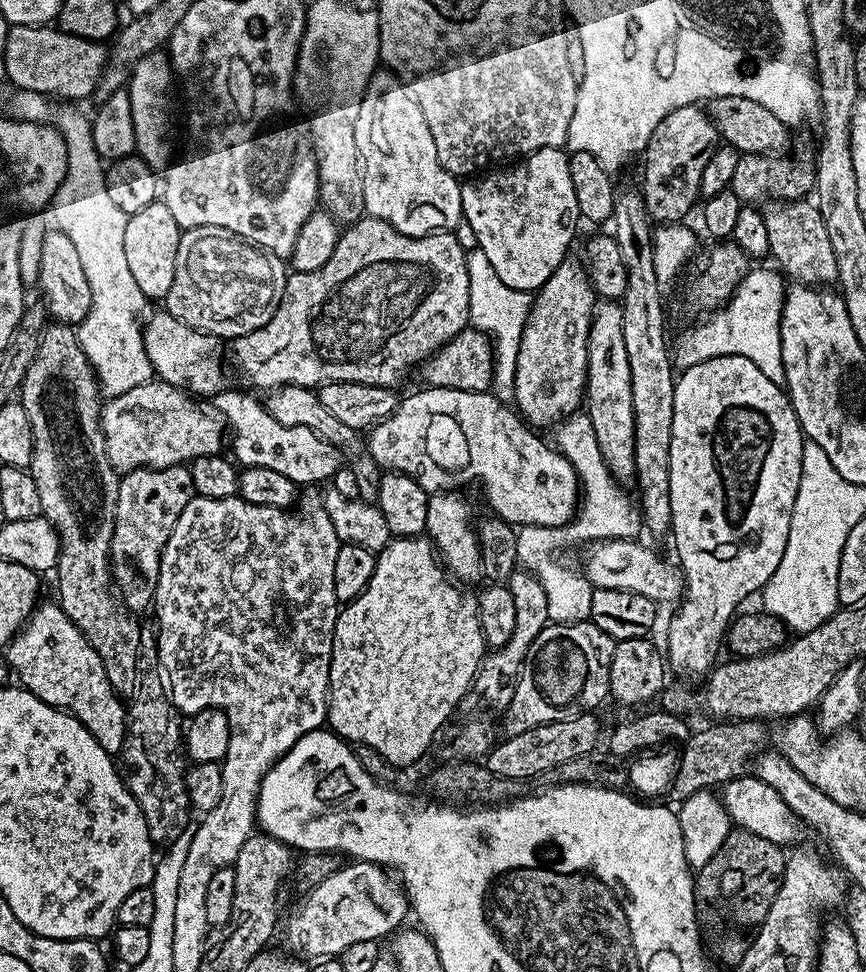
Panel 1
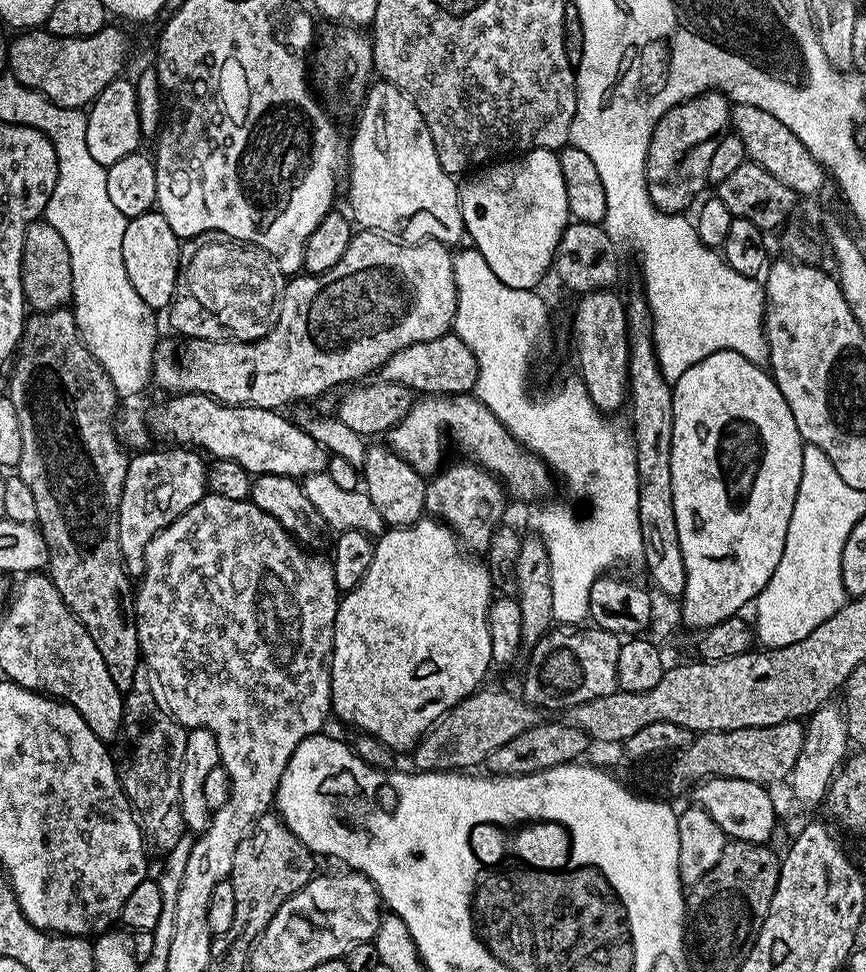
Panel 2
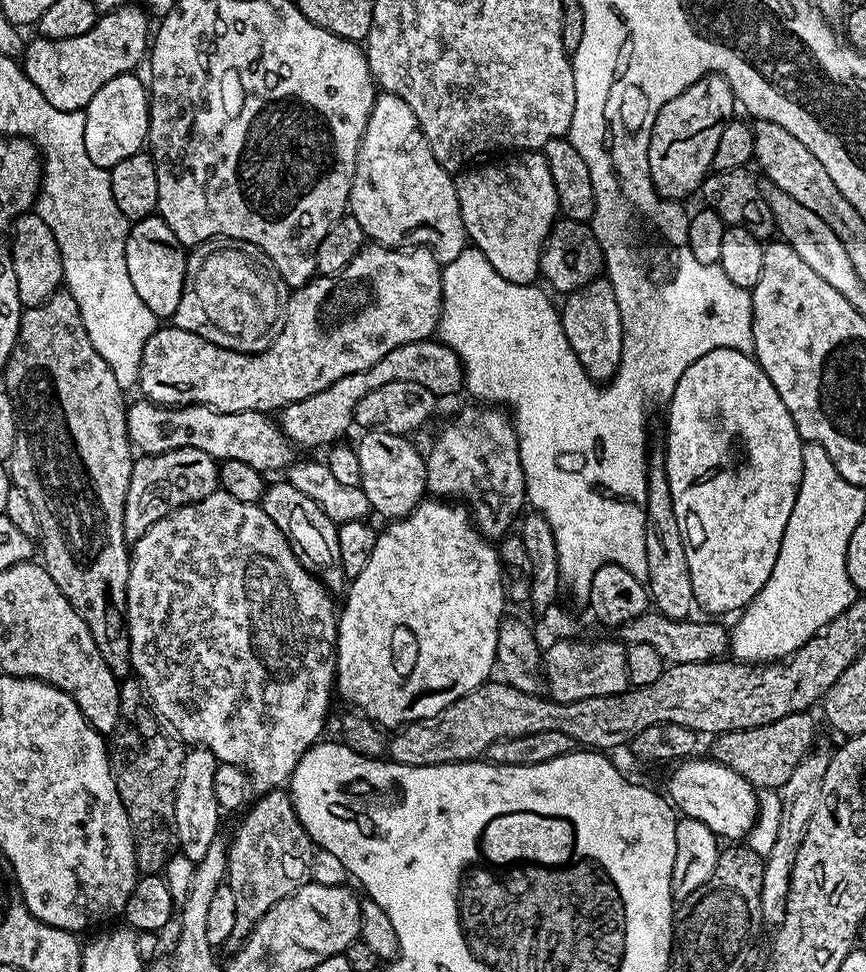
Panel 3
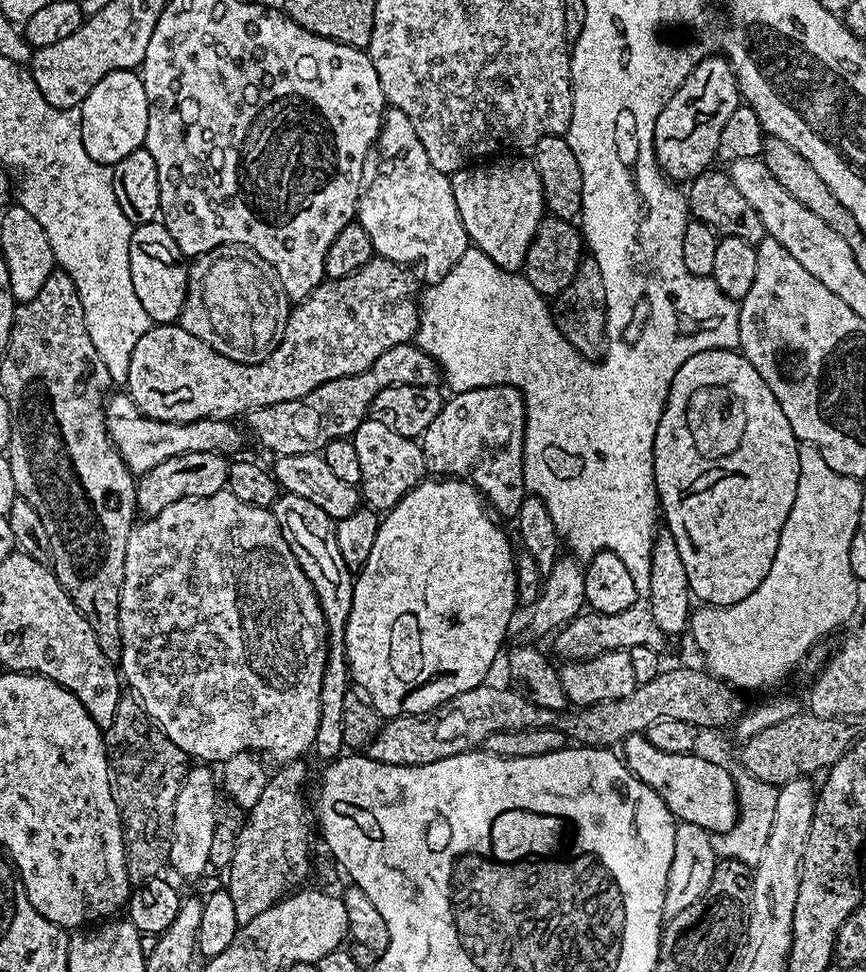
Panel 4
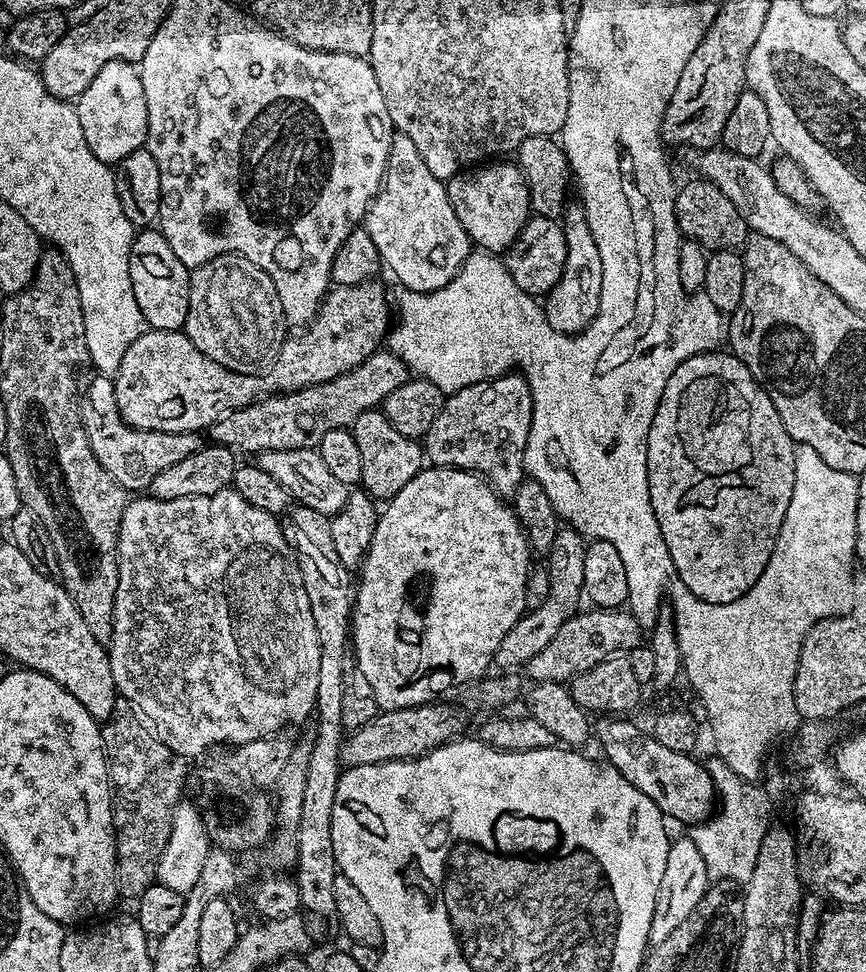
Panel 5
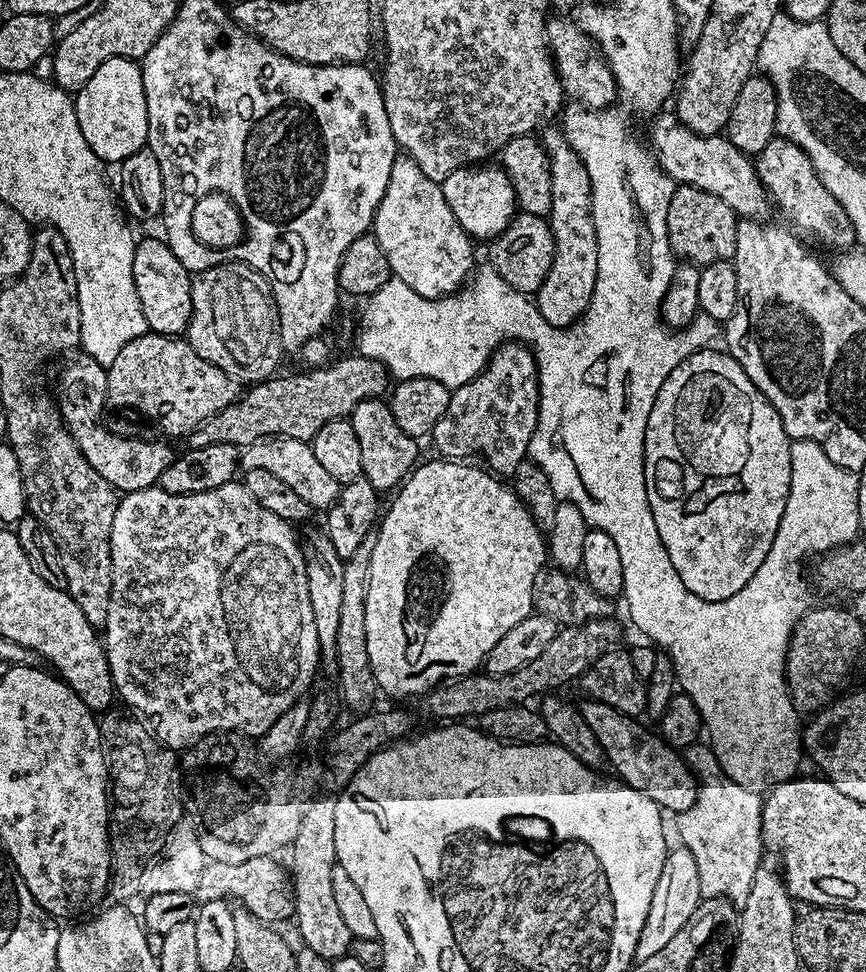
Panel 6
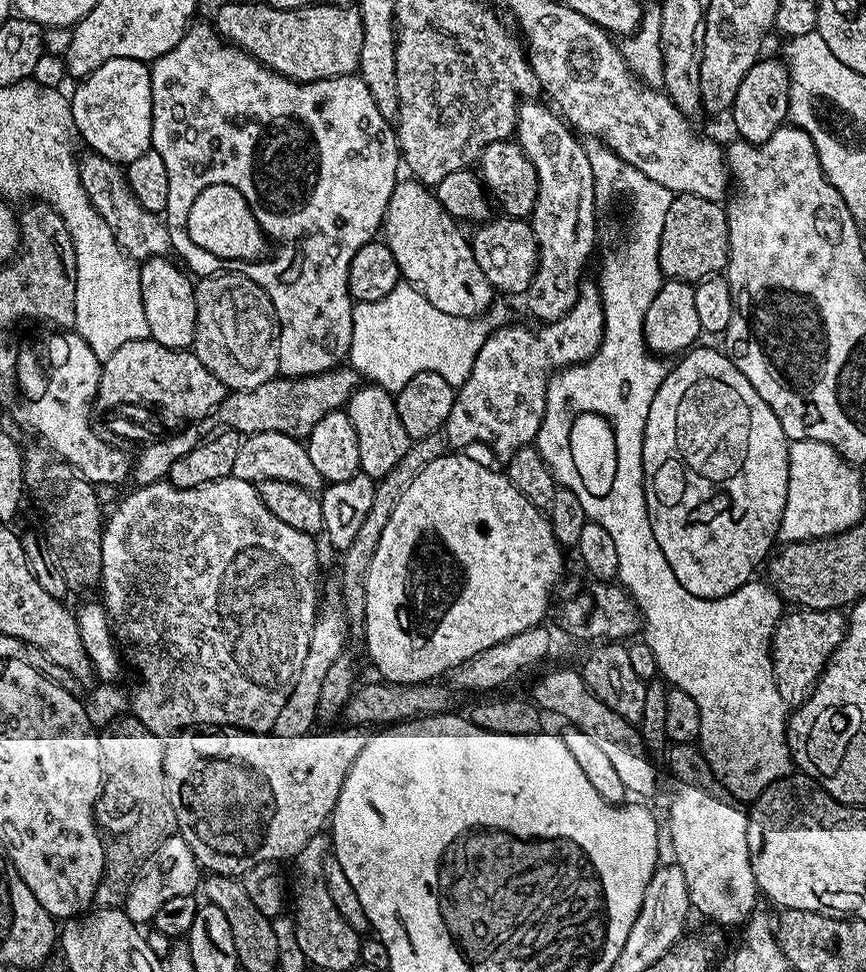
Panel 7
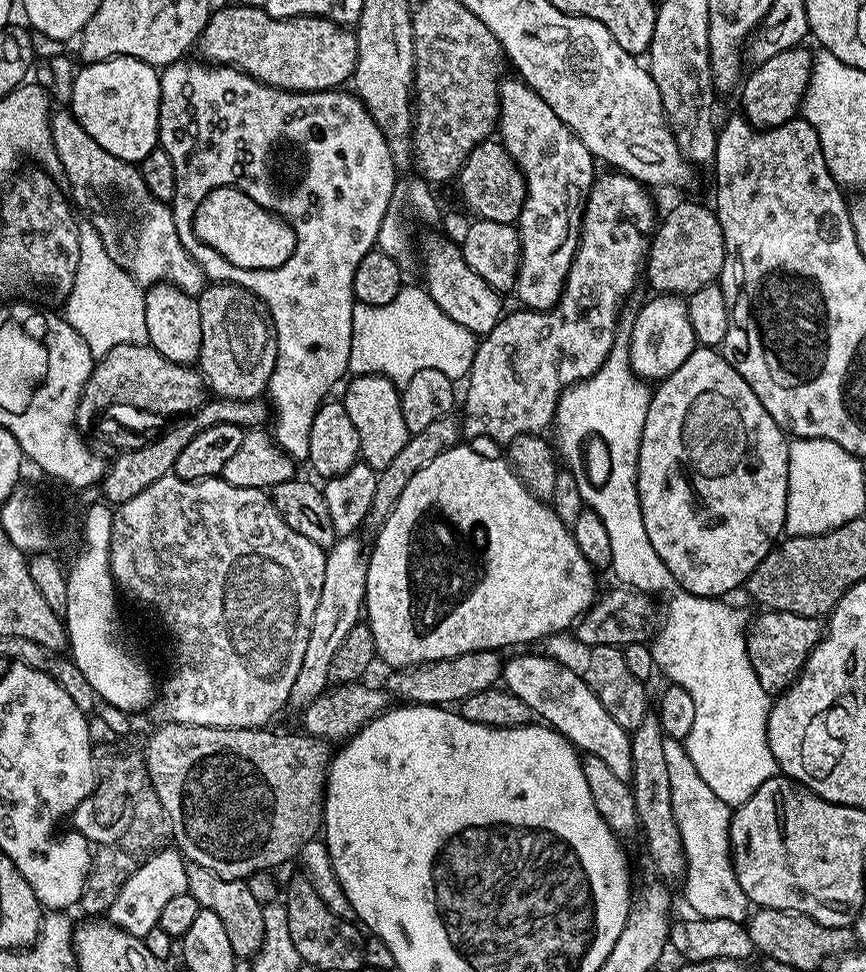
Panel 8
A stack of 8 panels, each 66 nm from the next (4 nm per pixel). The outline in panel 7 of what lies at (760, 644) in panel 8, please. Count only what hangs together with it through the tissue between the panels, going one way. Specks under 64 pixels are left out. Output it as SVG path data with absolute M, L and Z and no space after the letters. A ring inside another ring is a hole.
M827 608L826 610L792 610L792 613L781 615L779 624L772 631L772 642L770 651L772 653L772 673L774 682L778 686L778 694L782 694L782 702L789 709L797 708L808 693L816 686L816 679L819 678L824 666L832 656L834 650L842 642L846 627L846 616L843 611Z

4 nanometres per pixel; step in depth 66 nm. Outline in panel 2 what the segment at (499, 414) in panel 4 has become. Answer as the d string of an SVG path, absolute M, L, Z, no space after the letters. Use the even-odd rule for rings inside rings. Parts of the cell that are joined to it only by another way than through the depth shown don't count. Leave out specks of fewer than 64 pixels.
M475 462L464 463L468 464L449 463L427 481L424 510L429 517L447 524L467 551L484 554L495 532L505 523L504 511L508 508L510 497L494 473Z

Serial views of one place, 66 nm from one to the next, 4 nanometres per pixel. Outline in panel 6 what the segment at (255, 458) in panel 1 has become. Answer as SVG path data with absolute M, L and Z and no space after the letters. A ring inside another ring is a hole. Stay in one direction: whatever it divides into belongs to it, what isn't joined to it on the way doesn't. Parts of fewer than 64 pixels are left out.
M80 358L77 364L72 364L64 372L64 385L60 388L61 396L58 396L58 407L60 415L72 437L76 439L76 445L80 447L80 453L90 462L90 466L111 488L117 493L137 492L143 488L153 487L159 481L162 470L170 466L174 459L174 451L168 444L155 444L152 440L131 440L128 436L115 436L112 432L100 428L100 415L108 404L108 369L105 365L94 362L87 358Z

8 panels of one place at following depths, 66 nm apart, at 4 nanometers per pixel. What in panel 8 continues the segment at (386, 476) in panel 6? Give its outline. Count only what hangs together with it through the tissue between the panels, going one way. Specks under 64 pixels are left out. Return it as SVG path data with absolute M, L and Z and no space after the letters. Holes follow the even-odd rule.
M375 374L352 376L347 384L342 402L346 406L346 414L350 414L350 419L354 421L354 430L358 430L360 460L377 470L390 466L402 446L406 446L410 435L406 418L402 418L401 389L385 376Z

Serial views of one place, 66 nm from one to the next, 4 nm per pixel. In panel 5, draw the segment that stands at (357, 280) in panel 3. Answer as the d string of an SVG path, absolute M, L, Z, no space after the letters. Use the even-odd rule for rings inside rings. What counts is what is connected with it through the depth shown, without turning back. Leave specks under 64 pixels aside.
M375 279L365 284L354 286L336 286L325 296L316 311L316 317L299 329L297 336L289 335L280 346L276 360L263 374L247 376L241 372L230 370L214 358L206 358L190 342L184 331L167 332L166 330L145 330L134 342L130 342L130 350L126 350L122 358L122 366L118 366L114 383L116 385L116 409L125 424L133 428L149 428L155 432L199 432L211 429L216 421L221 420L228 412L241 408L261 399L262 394L279 394L297 392L300 388L309 388L327 380L338 378L354 366L358 366L367 356L372 355L385 343L390 331L388 320L388 296L384 288L376 284Z

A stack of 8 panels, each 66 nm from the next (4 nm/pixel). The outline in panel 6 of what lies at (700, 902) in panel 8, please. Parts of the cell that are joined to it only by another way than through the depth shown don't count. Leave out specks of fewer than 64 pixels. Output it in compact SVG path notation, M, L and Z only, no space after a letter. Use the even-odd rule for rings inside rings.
M694 743L683 749L682 755L684 763L698 774L699 788L695 806L677 815L679 843L690 850L698 865L701 897L722 897L740 908L746 902L754 876L763 863L763 797L723 775L716 753L707 743Z

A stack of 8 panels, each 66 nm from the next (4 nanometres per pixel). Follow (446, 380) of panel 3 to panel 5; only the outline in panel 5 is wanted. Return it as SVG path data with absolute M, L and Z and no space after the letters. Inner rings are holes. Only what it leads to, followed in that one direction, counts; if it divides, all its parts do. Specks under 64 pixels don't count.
M377 350L367 356L358 366L354 366L354 370L350 370L338 378L315 384L309 388L300 388L297 392L268 394L252 404L235 408L233 412L226 413L221 420L212 425L210 440L213 444L222 444L226 448L239 450L241 453L244 451L253 452L253 454L270 450L316 448L322 442L322 437L330 434L330 430L351 429L352 423L362 414L379 409L383 405L384 399L390 394L394 394L394 390L398 390L398 386L402 386L409 378L410 369L403 358L387 350Z

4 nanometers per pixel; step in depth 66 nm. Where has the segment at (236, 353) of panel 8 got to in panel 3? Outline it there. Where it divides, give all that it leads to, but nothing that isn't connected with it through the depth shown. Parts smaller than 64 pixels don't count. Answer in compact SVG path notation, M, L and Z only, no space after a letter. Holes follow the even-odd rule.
M217 238L197 244L187 253L187 257L188 265L186 266L182 298L178 302L178 310L170 317L171 323L182 330L190 330L190 334L198 334L198 338L206 338L206 342L214 342L217 346L226 350L234 350L235 352L265 352L278 338L278 334L284 325L284 312L288 309L289 293L286 291L284 279L278 274L274 262L270 262L270 258L258 246L248 244L245 240L229 240L227 238Z

